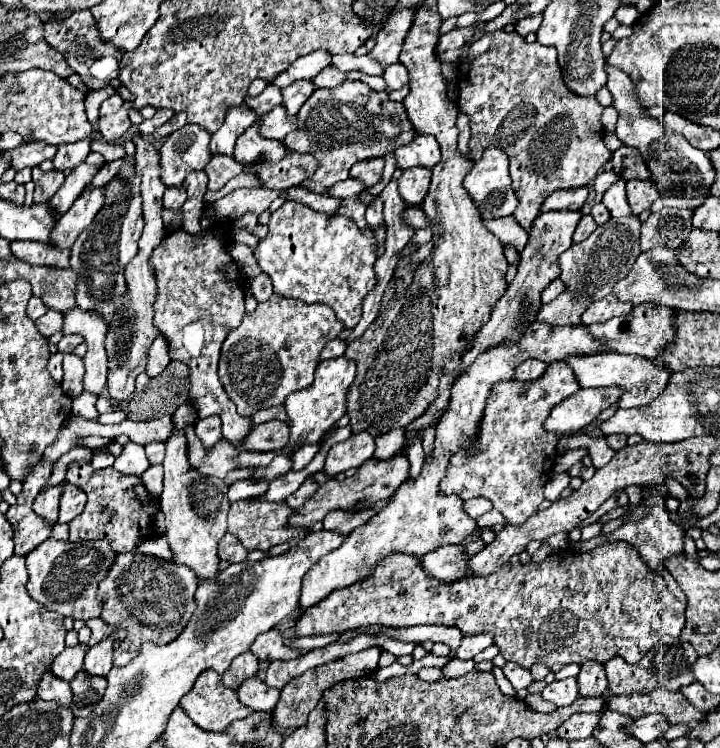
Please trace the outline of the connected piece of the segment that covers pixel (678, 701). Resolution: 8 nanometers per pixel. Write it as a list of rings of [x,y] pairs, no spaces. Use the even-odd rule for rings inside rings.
[[[655,689],[651,693],[633,693],[623,697],[609,697],[607,709],[613,709],[621,715],[629,715],[631,719],[643,717],[649,713],[663,713],[671,725],[685,723],[691,729],[703,719],[703,711],[695,709],[687,703],[687,699],[679,691]]]

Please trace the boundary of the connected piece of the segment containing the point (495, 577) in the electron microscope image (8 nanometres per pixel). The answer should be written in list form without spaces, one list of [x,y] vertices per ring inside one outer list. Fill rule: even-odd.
[[[607,541],[587,553],[571,549],[553,553],[541,563],[503,565],[487,577],[473,577],[469,581],[435,581],[419,569],[417,557],[395,555],[387,557],[375,573],[361,583],[333,591],[317,605],[303,609],[295,621],[297,637],[305,635],[341,635],[365,625],[383,627],[411,627],[411,625],[457,625],[467,633],[491,633],[499,653],[505,661],[513,661],[523,669],[535,663],[545,663],[551,671],[559,671],[569,663],[597,661],[605,663],[621,655],[627,663],[637,663],[663,635],[679,637],[685,625],[685,605],[667,591],[663,575],[647,569],[633,545],[625,541]]]

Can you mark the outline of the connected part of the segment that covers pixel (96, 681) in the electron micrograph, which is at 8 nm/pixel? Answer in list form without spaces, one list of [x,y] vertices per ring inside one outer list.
[[[81,669],[79,675],[75,675],[75,681],[71,681],[71,689],[73,689],[71,711],[73,711],[73,715],[89,717],[95,703],[103,699],[105,687],[107,687],[105,677],[91,677]]]

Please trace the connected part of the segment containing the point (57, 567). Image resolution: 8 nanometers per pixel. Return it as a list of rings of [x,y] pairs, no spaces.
[[[107,537],[99,541],[79,541],[79,543],[47,539],[25,557],[29,569],[27,591],[35,601],[43,603],[51,611],[57,611],[65,617],[89,621],[101,615],[101,605],[97,601],[97,587],[99,581],[107,577],[117,557],[119,553],[111,549]]]

